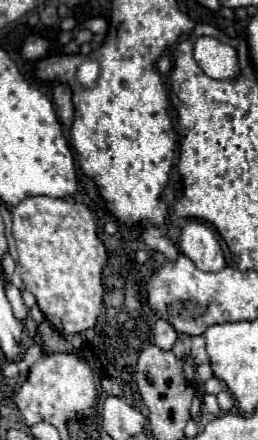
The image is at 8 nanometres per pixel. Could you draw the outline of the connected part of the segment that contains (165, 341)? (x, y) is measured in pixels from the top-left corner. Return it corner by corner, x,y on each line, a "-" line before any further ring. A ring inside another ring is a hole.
158,319
154,325
154,335
152,335
152,343
156,347
160,347
162,351
170,351
174,347
178,339
178,333
174,331
174,327
170,327
170,323

